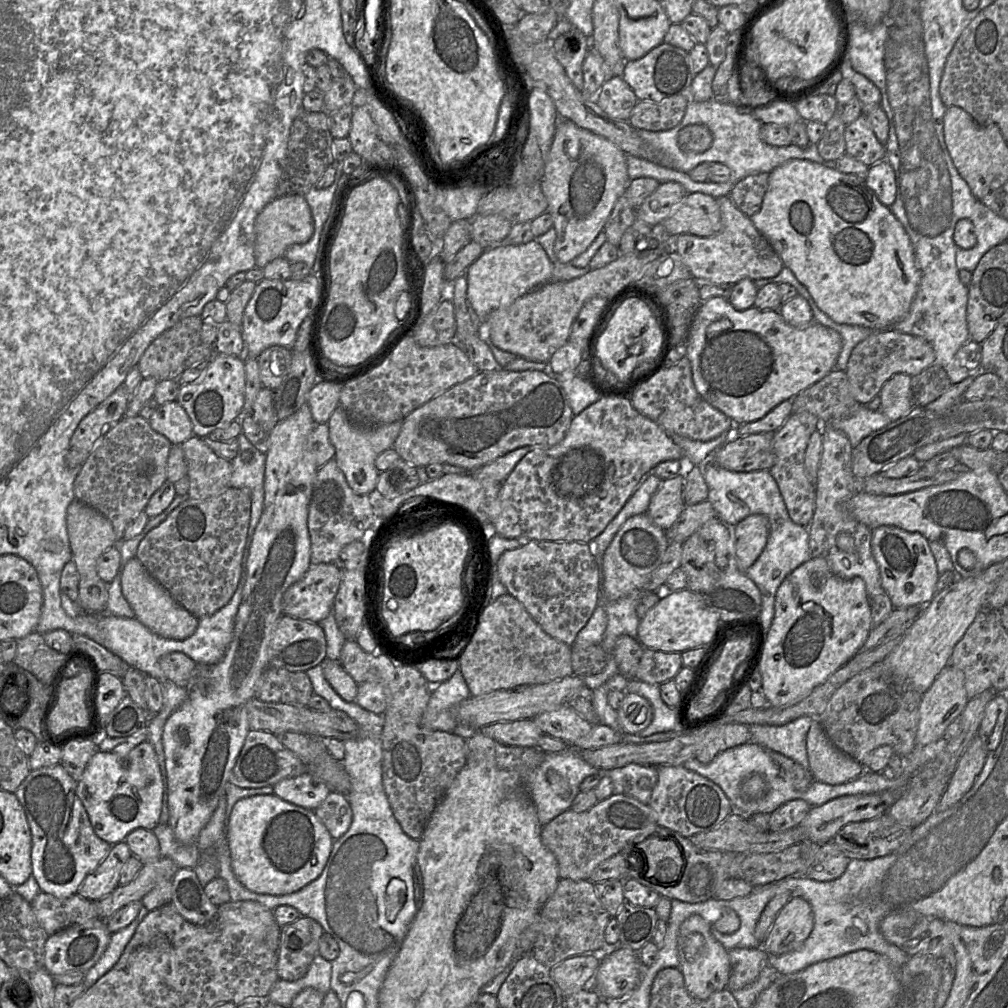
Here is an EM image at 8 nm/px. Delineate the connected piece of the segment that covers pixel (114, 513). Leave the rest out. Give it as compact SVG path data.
M123 417L102 437L89 453L74 481L75 499L94 508L112 523L118 543L128 524L144 509L151 496L167 481L167 461L172 443L140 417Z

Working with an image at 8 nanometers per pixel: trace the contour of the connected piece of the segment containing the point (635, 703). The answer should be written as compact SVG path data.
M626 693L617 713L623 734L638 735L650 725L653 718L653 708L649 701L635 693Z

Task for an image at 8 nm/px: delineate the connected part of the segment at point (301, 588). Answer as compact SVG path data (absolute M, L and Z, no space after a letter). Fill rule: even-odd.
M333 563L310 565L307 572L284 593L282 614L311 623L320 623L330 613L339 589L341 571Z

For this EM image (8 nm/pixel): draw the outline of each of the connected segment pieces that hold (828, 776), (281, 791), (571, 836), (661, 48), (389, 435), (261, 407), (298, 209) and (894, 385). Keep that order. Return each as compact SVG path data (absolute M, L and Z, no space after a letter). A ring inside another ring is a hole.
M813 718L807 734L806 747L809 770L816 781L828 785L840 785L868 771L863 764L832 744L819 719Z
M305 773L286 778L273 785L273 794L296 806L314 811L329 795L331 789L320 779Z
M612 794L585 812L568 809L543 826L541 839L554 854L561 879L587 880L603 861L620 853L640 835L668 837L678 834L661 827L648 804L625 795Z
M664 42L640 59L625 61L621 67L621 76L638 101L662 101L680 94L688 87L691 89L694 78L691 73L689 52Z
M338 406L331 415L328 423L329 438L335 447L335 457L339 469L345 476L349 487L358 495L375 496L375 487L379 472L375 467L376 458L393 444L402 428L399 420L390 424L372 428L360 428L354 425L345 410Z
M263 387L251 408L240 419L242 433L263 454L269 448L269 438L278 418L273 406L273 391Z
M289 194L274 199L258 214L255 220L255 261L263 269L272 260L283 257L294 244L306 243L314 232L311 209L303 194Z
M896 374L880 390L881 411L891 421L908 415L914 408L911 376Z

